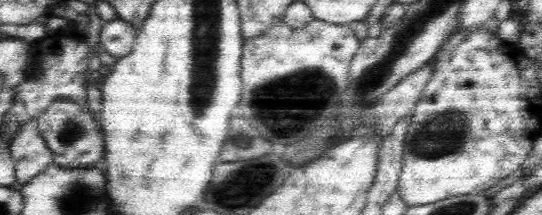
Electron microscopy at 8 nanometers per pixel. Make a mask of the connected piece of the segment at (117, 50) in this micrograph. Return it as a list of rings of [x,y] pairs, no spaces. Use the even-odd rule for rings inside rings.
[[[120,20],[106,22],[97,35],[99,36],[100,50],[109,52],[117,58],[127,55],[134,46],[138,29],[129,23]]]

